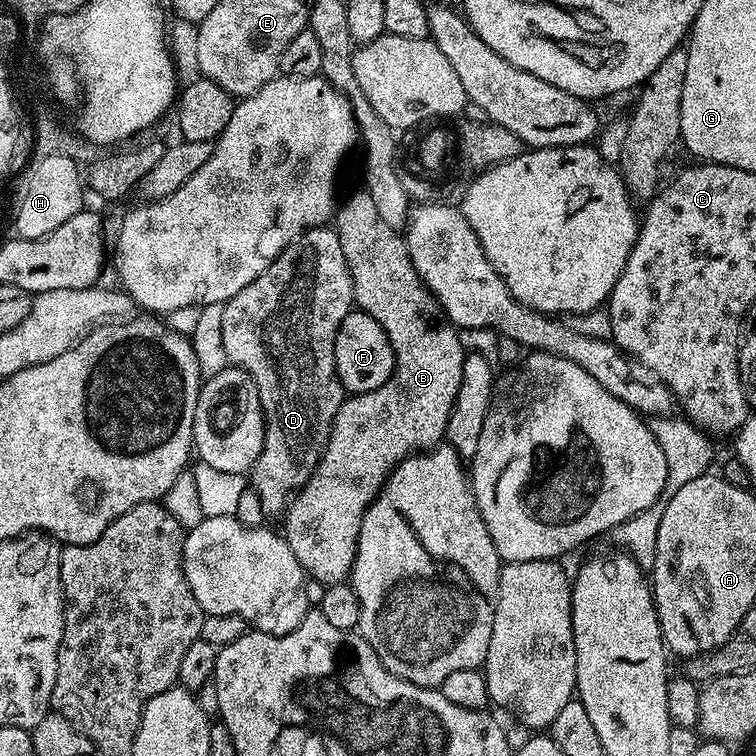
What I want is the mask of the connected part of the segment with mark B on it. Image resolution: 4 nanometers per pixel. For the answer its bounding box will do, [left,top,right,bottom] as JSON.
[282,190,466,586]

